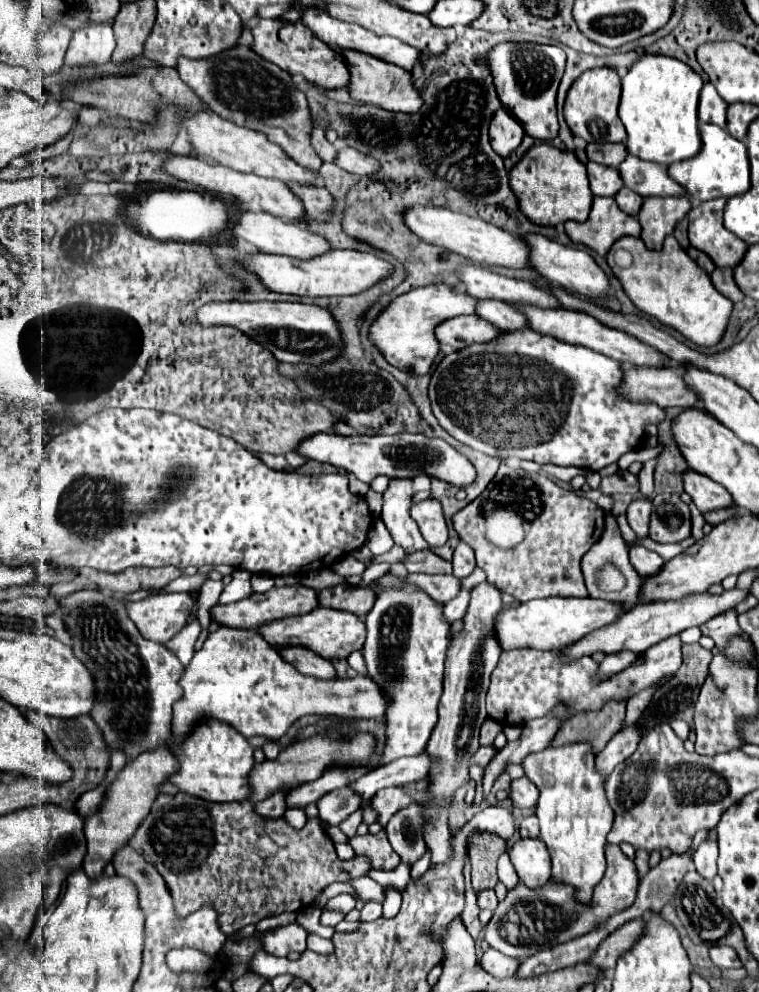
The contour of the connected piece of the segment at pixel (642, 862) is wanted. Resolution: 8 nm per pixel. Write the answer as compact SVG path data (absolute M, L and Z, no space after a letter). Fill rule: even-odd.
M637 851L635 853L635 869L637 869L637 877L641 879L647 871L649 871L649 865L647 865L647 861L649 861L649 855L645 855L645 851Z

